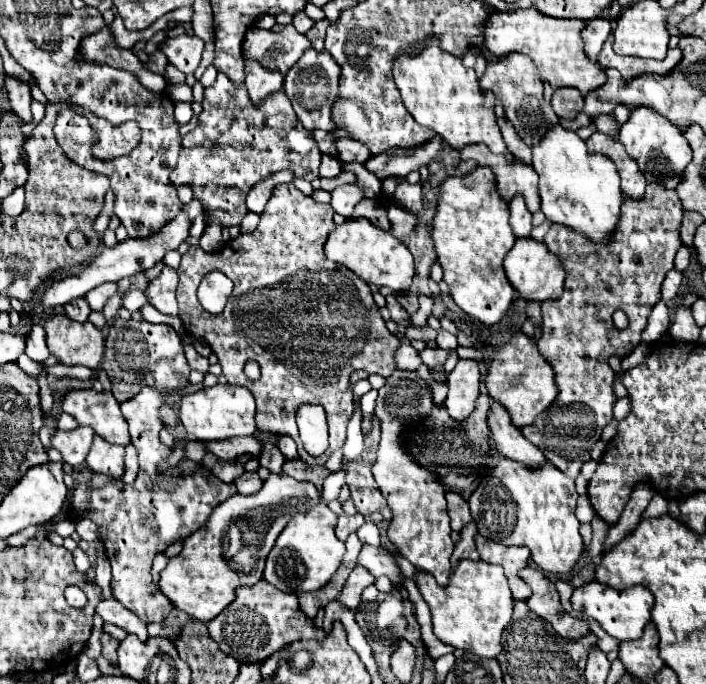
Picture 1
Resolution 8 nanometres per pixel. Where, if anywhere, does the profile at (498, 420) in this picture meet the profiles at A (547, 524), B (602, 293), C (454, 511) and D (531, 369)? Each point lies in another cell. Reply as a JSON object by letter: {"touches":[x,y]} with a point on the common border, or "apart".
{"A":{"touches":[523,463]},"B":{"touches":[533,444]},"C":"apart","D":{"touches":[508,411]}}

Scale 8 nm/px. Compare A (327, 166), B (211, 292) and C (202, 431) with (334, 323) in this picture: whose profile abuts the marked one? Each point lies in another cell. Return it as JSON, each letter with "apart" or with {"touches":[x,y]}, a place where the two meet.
{"A":"apart","B":{"touches":[226,300]},"C":{"touches":[253,398]}}

